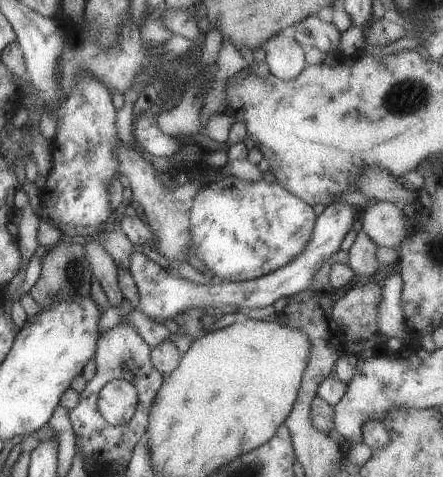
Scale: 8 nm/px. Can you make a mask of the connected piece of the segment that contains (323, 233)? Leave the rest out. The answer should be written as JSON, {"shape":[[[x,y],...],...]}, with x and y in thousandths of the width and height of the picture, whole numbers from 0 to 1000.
{"shape":[[[767,417],[758,423],[749,421],[727,447],[716,451],[700,507],[659,549],[619,570],[562,589],[506,593],[490,589],[481,600],[451,597],[402,574],[379,570],[370,560],[300,520],[291,568],[314,608],[316,650],[348,671],[381,677],[397,656],[433,644],[490,644],[492,639],[533,639],[542,648],[605,644],[628,625],[646,625],[679,608],[702,604],[711,566],[725,558],[729,545],[767,524],[777,495],[790,486],[790,480],[801,478],[799,470],[817,457],[817,444],[819,440],[813,440],[806,430],[792,430]]]}

